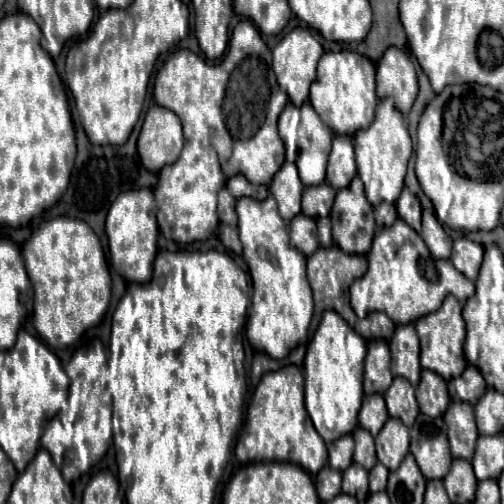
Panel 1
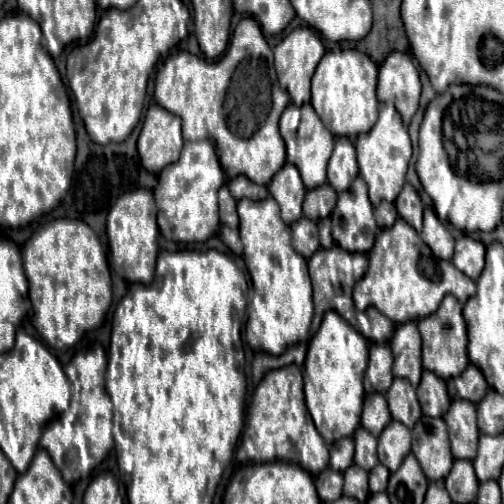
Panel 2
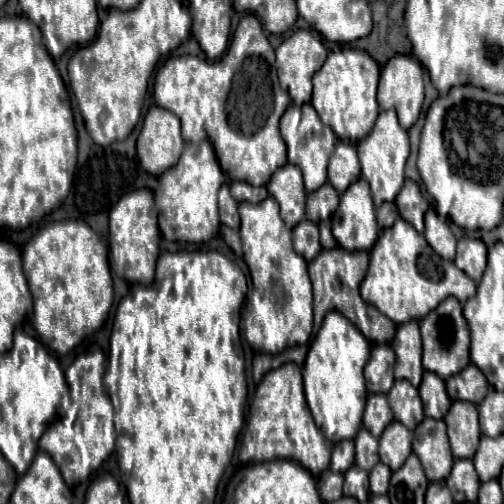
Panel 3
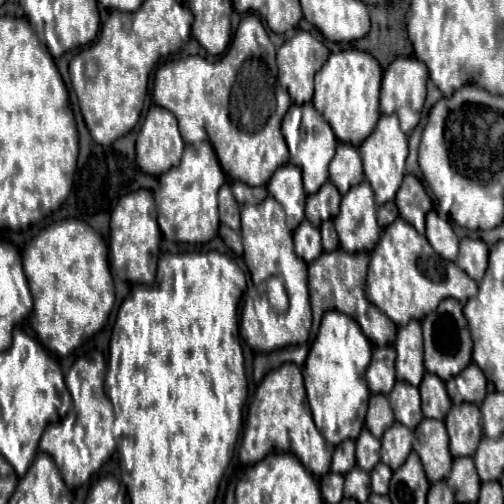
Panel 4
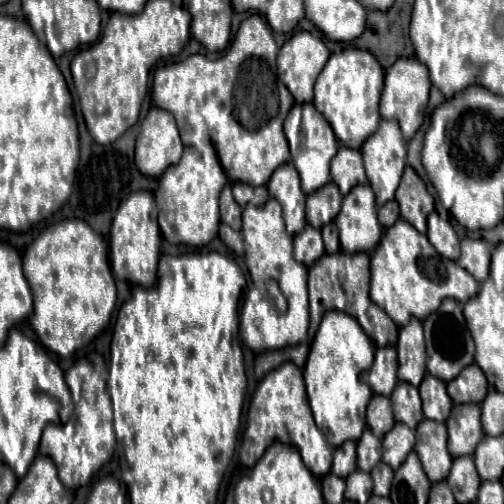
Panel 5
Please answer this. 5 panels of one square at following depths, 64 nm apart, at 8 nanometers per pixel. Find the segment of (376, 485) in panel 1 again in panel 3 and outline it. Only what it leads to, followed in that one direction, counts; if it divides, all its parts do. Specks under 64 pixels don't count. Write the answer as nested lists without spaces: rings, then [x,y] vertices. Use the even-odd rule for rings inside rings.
[[[376,464],[370,472],[370,490],[374,494],[386,494],[388,490],[388,480],[390,480],[390,468],[386,464]]]

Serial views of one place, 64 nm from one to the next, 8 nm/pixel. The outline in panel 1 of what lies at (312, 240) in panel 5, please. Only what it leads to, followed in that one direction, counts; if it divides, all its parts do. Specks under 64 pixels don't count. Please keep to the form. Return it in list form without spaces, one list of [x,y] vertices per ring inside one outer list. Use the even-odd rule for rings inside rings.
[[[294,216],[288,226],[290,245],[302,254],[310,256],[318,248],[316,222],[310,216]]]

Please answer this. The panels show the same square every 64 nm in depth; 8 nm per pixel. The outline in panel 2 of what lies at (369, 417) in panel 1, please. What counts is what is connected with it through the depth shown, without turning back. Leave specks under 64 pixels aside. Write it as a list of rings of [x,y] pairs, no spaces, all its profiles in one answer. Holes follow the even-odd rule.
[[[384,394],[366,396],[364,410],[362,410],[362,428],[372,432],[372,436],[378,436],[390,420],[392,420],[392,416],[388,412]]]

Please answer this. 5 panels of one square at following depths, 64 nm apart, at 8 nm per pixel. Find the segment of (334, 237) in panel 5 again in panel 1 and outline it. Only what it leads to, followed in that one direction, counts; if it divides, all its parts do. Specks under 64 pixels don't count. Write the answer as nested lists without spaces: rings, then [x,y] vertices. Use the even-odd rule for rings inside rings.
[[[318,218],[318,242],[320,246],[332,246],[332,236],[330,236],[330,218]]]

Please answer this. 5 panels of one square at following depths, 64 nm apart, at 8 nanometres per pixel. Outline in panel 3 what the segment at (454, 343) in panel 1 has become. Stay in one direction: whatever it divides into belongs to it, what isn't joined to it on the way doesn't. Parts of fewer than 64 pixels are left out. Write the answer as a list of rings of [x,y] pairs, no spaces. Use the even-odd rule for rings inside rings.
[[[448,296],[446,300],[442,300],[436,310],[432,310],[424,320],[420,320],[420,332],[422,332],[422,344],[424,344],[424,354],[422,354],[424,370],[434,372],[442,380],[446,380],[454,374],[460,374],[470,364],[468,324],[466,324],[466,318],[462,316],[462,304],[454,296]]]

